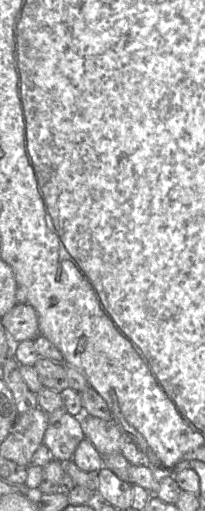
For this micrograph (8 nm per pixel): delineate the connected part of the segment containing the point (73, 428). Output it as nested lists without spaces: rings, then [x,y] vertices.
[[[64,408],[48,414],[48,426],[44,444],[54,460],[71,461],[79,443],[86,438],[80,417],[75,417]]]

